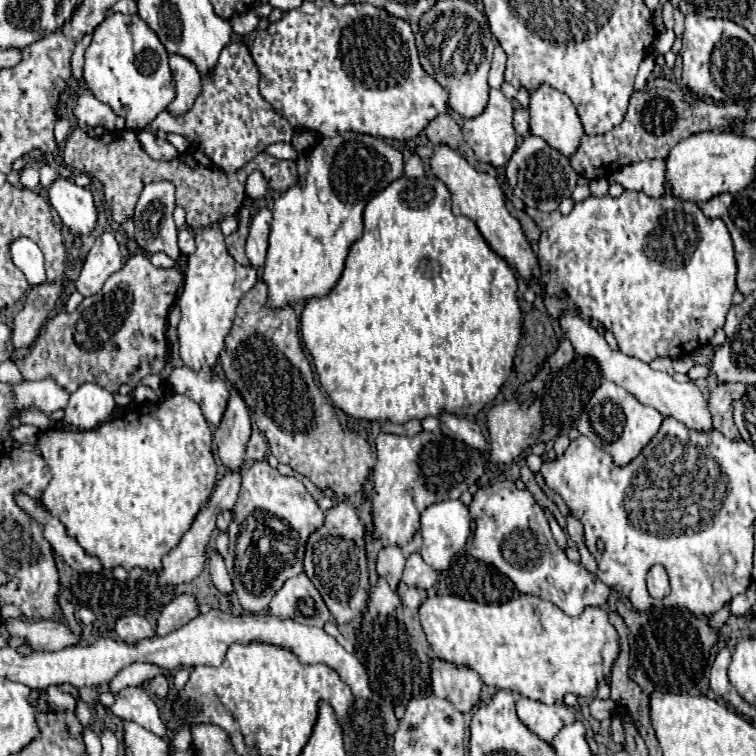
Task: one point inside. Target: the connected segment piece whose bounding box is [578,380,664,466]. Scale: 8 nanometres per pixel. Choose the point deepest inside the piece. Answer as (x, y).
(614, 420)

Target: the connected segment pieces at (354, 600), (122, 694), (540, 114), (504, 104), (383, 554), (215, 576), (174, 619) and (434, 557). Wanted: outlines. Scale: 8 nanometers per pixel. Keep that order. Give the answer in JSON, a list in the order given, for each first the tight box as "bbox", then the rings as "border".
[{"bbox":[304,502,370,624],"border":[[[336,502],[330,510],[324,512],[324,516],[324,524],[314,534],[310,534],[306,542],[304,574],[322,594],[336,624],[358,622],[370,600],[364,524],[360,522],[356,508],[346,502]]]},{"bbox":[110,688,166,738],"border":[[[124,688],[124,690],[120,690],[120,692],[116,694],[116,702],[112,704],[110,710],[112,710],[114,716],[118,716],[118,718],[122,718],[122,720],[134,720],[136,724],[140,724],[142,728],[154,732],[156,736],[162,736],[162,738],[166,736],[166,726],[164,726],[164,722],[160,720],[160,712],[158,712],[154,700],[152,700],[142,688]]]},{"bbox":[528,84,584,156],"border":[[[542,84],[530,92],[528,110],[530,110],[530,134],[546,140],[552,148],[562,152],[564,156],[570,156],[576,150],[576,144],[580,142],[580,136],[584,134],[584,130],[582,130],[580,118],[576,114],[576,108],[574,108],[572,100],[568,100],[568,96],[564,96],[562,92],[554,90],[548,84]]]},{"bbox":[462,88,516,168],"border":[[[490,88],[490,100],[488,100],[488,106],[484,108],[484,112],[476,118],[464,120],[464,124],[462,124],[464,140],[474,150],[474,156],[480,162],[488,162],[498,168],[510,160],[512,152],[516,150],[516,130],[512,126],[512,114],[514,114],[512,102],[502,94],[502,90]]]},{"bbox":[376,546,406,588],"border":[[[400,546],[380,548],[380,552],[376,556],[376,572],[380,576],[384,576],[392,588],[396,588],[402,578],[404,562],[406,562],[406,558],[404,558]]]},{"bbox":[208,548,232,594],"border":[[[216,548],[210,550],[210,556],[208,556],[208,570],[210,570],[210,576],[212,576],[214,586],[216,586],[220,592],[230,594],[230,592],[232,592],[232,582],[230,582],[230,576],[228,576],[228,572],[226,572],[224,558],[218,554]]]},{"bbox":[156,594,198,636],"border":[[[182,594],[174,598],[170,604],[164,606],[164,610],[158,616],[158,626],[156,626],[156,636],[166,636],[174,632],[176,628],[188,624],[188,620],[198,616],[198,604],[192,596]]]},{"bbox":[420,500,470,572],"border":[[[448,500],[428,506],[420,516],[420,534],[422,534],[422,560],[434,570],[442,572],[450,566],[452,556],[464,548],[470,536],[470,516],[468,508],[460,500]]]}]

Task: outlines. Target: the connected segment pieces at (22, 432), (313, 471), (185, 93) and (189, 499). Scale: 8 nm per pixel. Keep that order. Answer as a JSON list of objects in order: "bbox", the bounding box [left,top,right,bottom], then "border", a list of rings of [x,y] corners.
[{"bbox":[10,426,38,444],"border":[[[20,426],[18,430],[10,430],[10,436],[16,440],[16,442],[22,442],[22,444],[34,444],[36,442],[36,436],[38,436],[38,428],[34,426]]]},{"bbox":[220,280,374,500],"border":[[[262,280],[242,296],[234,324],[224,340],[224,350],[220,352],[222,370],[244,396],[256,426],[266,436],[278,462],[310,478],[320,490],[334,490],[334,494],[344,500],[348,498],[348,488],[350,496],[362,488],[374,466],[370,444],[356,432],[344,432],[336,410],[316,386],[298,336],[298,316],[294,308],[270,310],[266,298],[268,294]]]},{"bbox":[168,54,202,114],"border":[[[170,54],[170,70],[176,80],[176,98],[168,106],[168,110],[176,114],[184,114],[188,112],[188,108],[192,108],[194,100],[200,94],[202,76],[196,70],[196,66],[180,54]]]},{"bbox":[36,394,216,572],"border":[[[180,394],[144,406],[140,412],[132,410],[126,414],[126,422],[118,418],[82,432],[46,430],[38,436],[36,444],[52,474],[50,484],[40,496],[40,504],[64,524],[66,532],[78,540],[86,554],[96,556],[108,570],[116,566],[128,572],[136,566],[150,572],[160,570],[162,558],[178,546],[216,482],[216,462],[210,452],[212,430],[200,406]]]}]

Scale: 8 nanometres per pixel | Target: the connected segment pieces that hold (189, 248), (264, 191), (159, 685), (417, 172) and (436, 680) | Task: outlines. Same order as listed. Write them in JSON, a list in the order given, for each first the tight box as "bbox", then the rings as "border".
[{"bbox":[178,228,196,254],"border":[[[182,228],[182,230],[178,232],[178,248],[180,248],[182,254],[192,254],[192,252],[194,252],[196,246],[194,246],[194,236],[192,236],[190,230]]]},{"bbox":[246,170,270,202],"border":[[[254,170],[246,180],[246,196],[254,202],[260,202],[260,200],[266,200],[268,192],[270,192],[268,180],[264,178],[264,174],[260,170]]]},{"bbox":[148,674,168,698],"border":[[[160,674],[160,676],[156,676],[154,680],[150,680],[150,688],[148,688],[152,694],[156,694],[156,696],[160,696],[160,698],[166,698],[168,696],[168,682],[166,682],[166,678]]]},{"bbox":[404,154,426,178],"border":[[[412,154],[410,160],[408,160],[406,166],[404,166],[404,172],[406,172],[410,178],[420,178],[420,176],[426,174],[426,168],[424,168],[422,160],[420,160],[416,154]]]},{"bbox":[430,656,482,712],"border":[[[438,656],[430,658],[432,692],[440,698],[450,700],[460,712],[470,712],[480,698],[482,680],[478,672],[466,666],[452,664]]]}]

